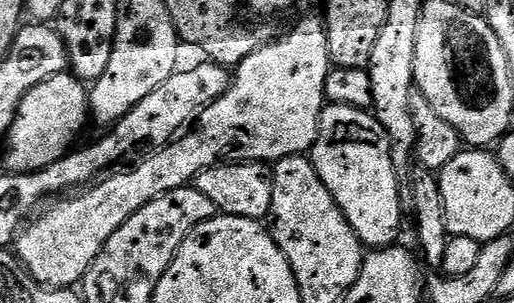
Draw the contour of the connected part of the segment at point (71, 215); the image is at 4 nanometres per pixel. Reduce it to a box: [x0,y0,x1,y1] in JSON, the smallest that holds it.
[16,17,331,287]

